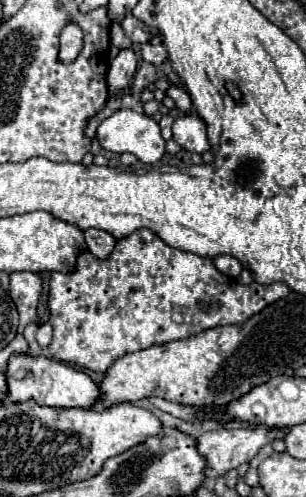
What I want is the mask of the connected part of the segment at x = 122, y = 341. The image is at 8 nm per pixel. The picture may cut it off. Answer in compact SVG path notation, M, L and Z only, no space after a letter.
M140 228L126 238L116 242L114 252L106 260L94 258L90 252L78 256L78 268L72 274L52 272L48 306L50 306L50 324L54 328L54 340L48 346L50 354L56 360L72 364L80 370L106 372L106 368L120 356L136 350L150 348L152 344L166 344L172 340L182 340L204 332L214 326L242 324L268 304L286 298L290 288L284 282L276 284L248 284L242 286L238 280L220 274L212 258L190 254L178 248L168 246L152 230Z

